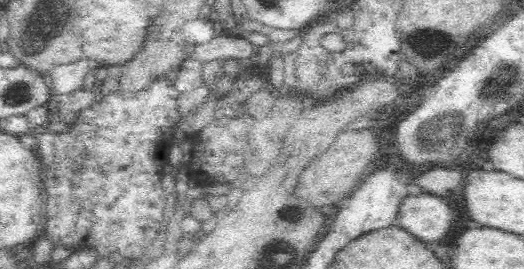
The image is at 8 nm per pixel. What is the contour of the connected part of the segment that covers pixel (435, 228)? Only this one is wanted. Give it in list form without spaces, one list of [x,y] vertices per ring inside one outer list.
[[[431,194],[403,197],[395,215],[394,225],[423,243],[439,241],[451,227],[451,203]]]

